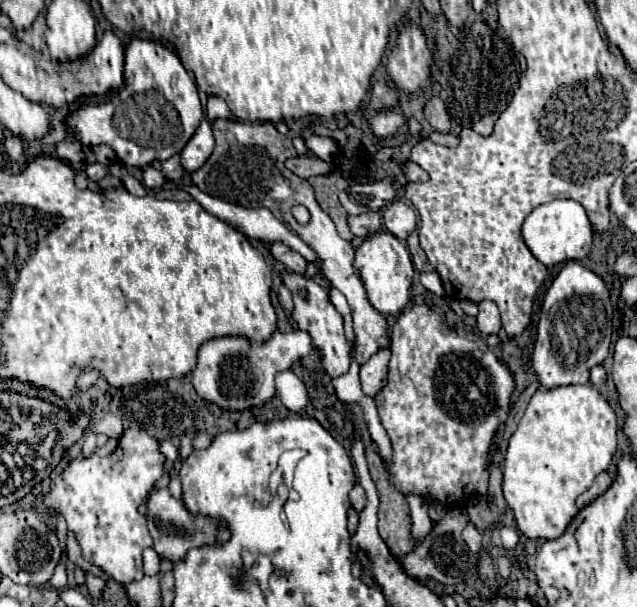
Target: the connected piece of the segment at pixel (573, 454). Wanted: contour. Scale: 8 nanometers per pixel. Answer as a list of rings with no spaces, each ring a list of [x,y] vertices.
[[[589,382],[581,386],[539,388],[531,398],[517,430],[509,438],[503,460],[503,496],[507,508],[513,512],[517,528],[531,540],[559,538],[569,522],[579,512],[575,506],[577,496],[591,488],[597,474],[607,470],[617,448],[617,418],[607,400]]]

